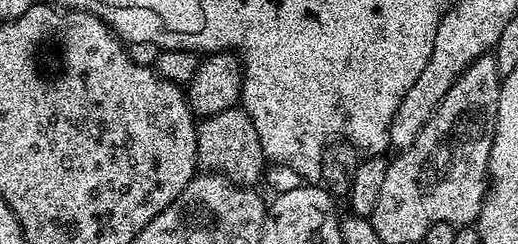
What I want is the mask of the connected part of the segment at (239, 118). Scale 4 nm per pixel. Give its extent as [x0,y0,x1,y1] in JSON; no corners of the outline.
[196,108,268,187]

